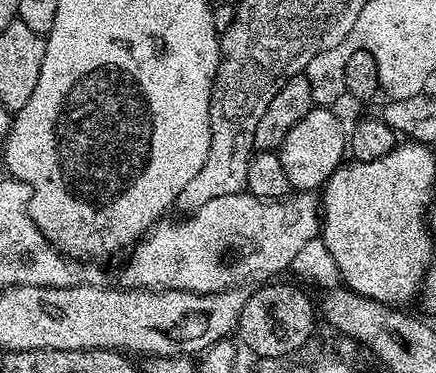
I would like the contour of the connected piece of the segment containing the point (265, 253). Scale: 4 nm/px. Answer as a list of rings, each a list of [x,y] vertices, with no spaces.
[[[244,190],[237,194],[225,194],[217,198],[209,198],[209,202],[205,202],[205,206],[196,208],[193,214],[187,214],[182,217],[184,220],[171,220],[172,218],[164,218],[159,220],[148,232],[143,233],[139,243],[130,249],[131,257],[127,260],[127,265],[120,274],[118,283],[124,288],[149,288],[158,290],[160,288],[172,288],[173,290],[185,290],[186,292],[200,292],[201,294],[209,294],[210,292],[224,292],[227,288],[246,285],[250,276],[267,276],[263,278],[271,278],[274,272],[283,272],[294,265],[298,252],[309,242],[313,242],[321,232],[321,200],[314,191],[304,192],[296,191],[294,194],[288,194],[281,200],[262,200],[260,196],[252,196],[250,192]]]

